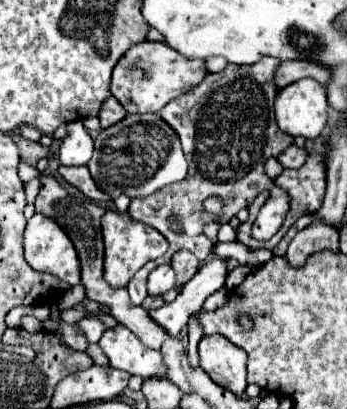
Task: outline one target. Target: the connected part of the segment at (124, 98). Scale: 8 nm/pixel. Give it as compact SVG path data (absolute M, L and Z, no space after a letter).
M139 42L117 62L111 80L111 94L129 114L159 112L169 100L185 94L189 88L197 86L205 78L205 62L189 60L177 50L159 42Z

